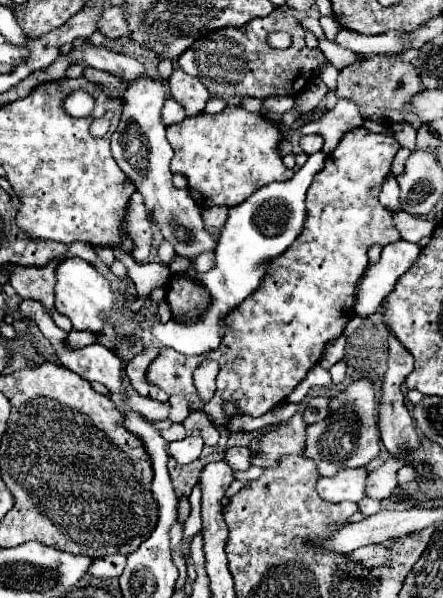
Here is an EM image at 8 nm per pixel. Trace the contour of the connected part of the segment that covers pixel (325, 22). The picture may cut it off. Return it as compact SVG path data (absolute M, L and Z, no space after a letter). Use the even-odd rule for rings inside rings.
M320 16L319 23L326 39L328 39L330 42L333 42L336 34L341 28L338 21L334 17Z

